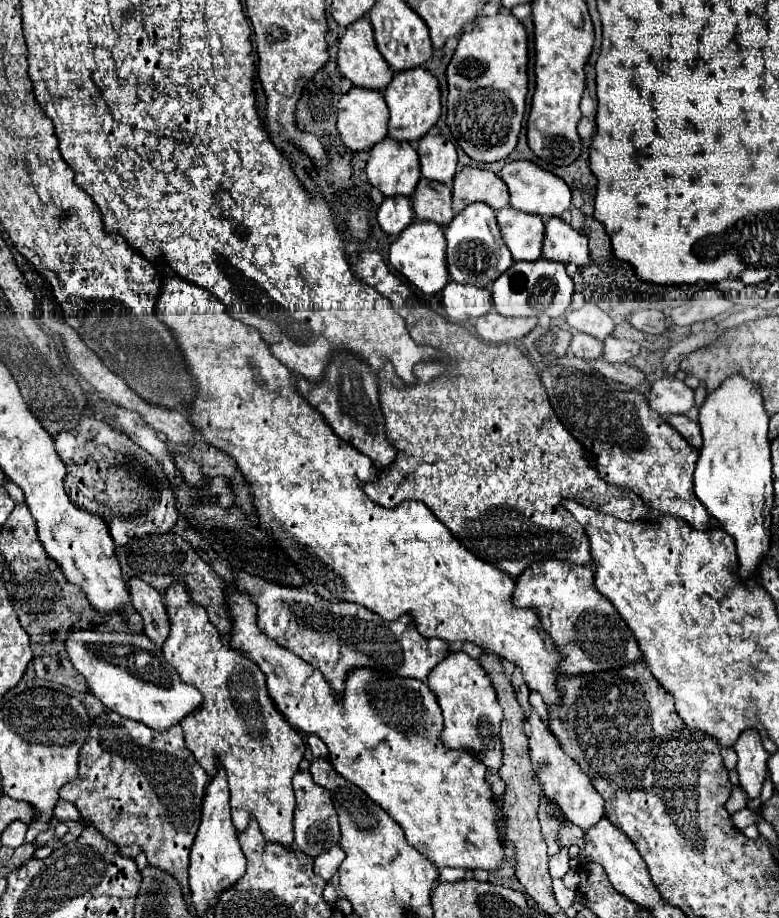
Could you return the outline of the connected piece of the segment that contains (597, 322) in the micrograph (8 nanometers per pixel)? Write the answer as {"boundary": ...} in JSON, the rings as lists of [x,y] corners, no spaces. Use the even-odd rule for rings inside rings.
{"boundary":[[[590,302],[584,304],[580,310],[568,312],[566,314],[566,324],[572,326],[574,330],[590,334],[590,336],[594,336],[598,340],[604,340],[614,330],[612,318],[604,310],[600,310],[598,306],[590,304]]]}

